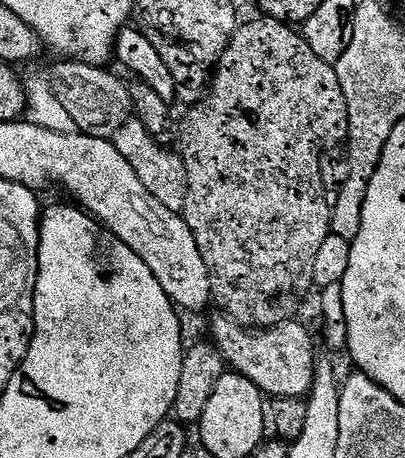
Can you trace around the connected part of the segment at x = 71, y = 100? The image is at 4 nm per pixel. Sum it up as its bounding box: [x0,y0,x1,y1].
[51,61,134,140]

